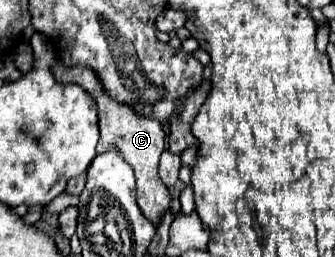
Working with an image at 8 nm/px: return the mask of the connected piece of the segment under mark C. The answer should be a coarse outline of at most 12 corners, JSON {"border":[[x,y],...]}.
{"border":[[52,66],[98,102],[98,152],[116,146],[136,174],[136,200],[154,226],[172,194],[158,176],[160,122],[112,102],[86,66]]}

